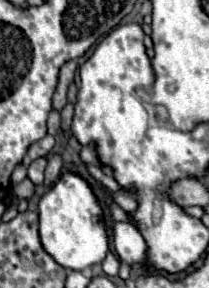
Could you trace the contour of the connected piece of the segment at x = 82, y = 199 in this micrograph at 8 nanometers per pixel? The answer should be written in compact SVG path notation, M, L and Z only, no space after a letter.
M62 174L60 180L40 198L38 218L40 218L40 242L44 250L62 268L82 272L84 268L102 264L108 252L108 236L102 220L102 208L98 206L90 186L82 178L74 174Z

